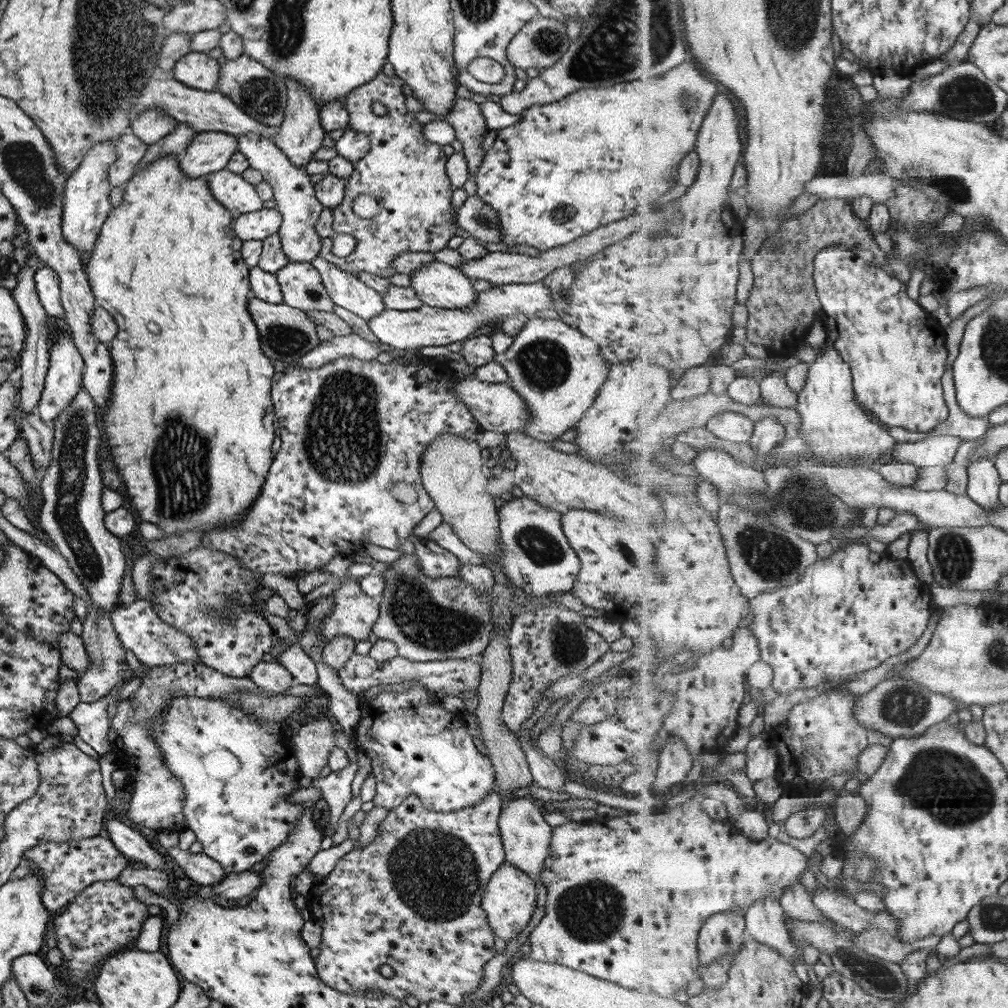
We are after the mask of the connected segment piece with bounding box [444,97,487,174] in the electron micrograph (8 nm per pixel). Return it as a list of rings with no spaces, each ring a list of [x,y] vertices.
[[[457,97],[454,105],[449,107],[444,121],[452,126],[456,139],[461,141],[468,174],[475,174],[483,160],[485,150],[481,148],[481,140],[487,131],[480,105]]]

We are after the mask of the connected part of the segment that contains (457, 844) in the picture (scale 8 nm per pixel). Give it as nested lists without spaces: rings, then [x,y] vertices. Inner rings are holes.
[[[491,790],[471,806],[449,812],[430,811],[413,795],[404,798],[395,808],[392,808],[387,816],[377,824],[375,838],[365,848],[353,848],[344,856],[341,856],[335,864],[335,868],[323,877],[323,880],[308,891],[306,909],[310,913],[310,920],[321,927],[321,940],[314,952],[314,967],[318,978],[329,988],[347,995],[367,994],[371,990],[385,995],[401,999],[405,995],[414,996],[419,1003],[428,1003],[430,1000],[438,1000],[445,1004],[461,1004],[471,994],[475,994],[483,979],[483,965],[491,960],[497,952],[494,949],[494,932],[487,925],[485,912],[480,908],[480,896],[486,888],[489,878],[496,872],[499,865],[504,862],[504,851],[501,845],[497,828],[497,817],[500,806],[500,796]],[[381,964],[387,964],[393,970],[392,978],[383,978],[377,970]]]

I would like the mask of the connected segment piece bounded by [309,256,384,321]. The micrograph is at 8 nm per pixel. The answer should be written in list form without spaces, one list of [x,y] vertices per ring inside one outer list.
[[[316,256],[311,262],[333,304],[368,321],[383,309],[382,295],[365,286],[355,275]]]

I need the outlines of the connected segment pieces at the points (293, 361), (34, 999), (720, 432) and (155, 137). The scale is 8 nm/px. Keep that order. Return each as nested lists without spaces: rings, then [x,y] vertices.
[[[253,296],[248,297],[247,310],[258,330],[261,350],[269,361],[276,360],[283,363],[284,366],[296,365],[301,356],[315,348],[317,336],[314,322],[307,319],[304,311],[291,308],[283,303],[269,304]]]
[[[35,953],[14,958],[10,976],[29,1006],[43,1006],[58,998],[58,980],[49,972],[44,959]]]
[[[730,409],[725,413],[714,416],[707,425],[707,430],[714,434],[717,439],[730,441],[733,443],[749,444],[753,433],[755,433],[756,423],[743,414]]]
[[[158,108],[145,109],[130,122],[131,132],[144,142],[151,145],[161,140],[176,127],[176,120]]]

